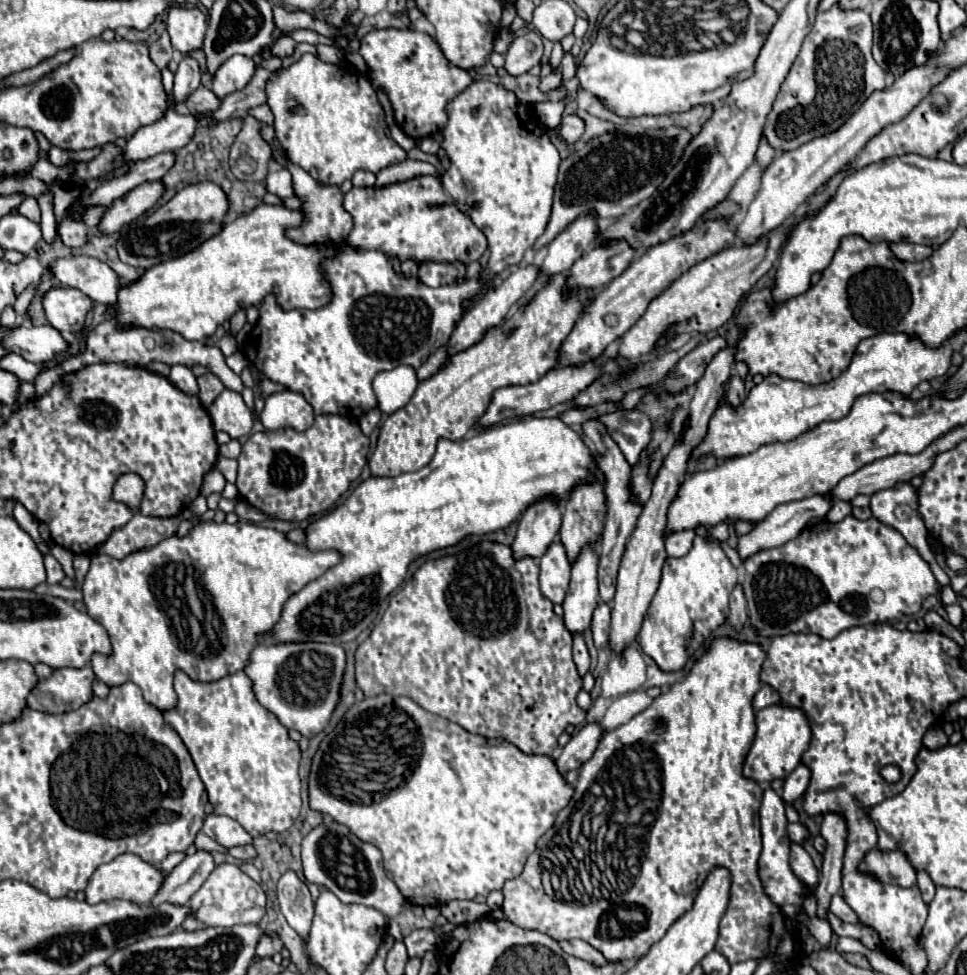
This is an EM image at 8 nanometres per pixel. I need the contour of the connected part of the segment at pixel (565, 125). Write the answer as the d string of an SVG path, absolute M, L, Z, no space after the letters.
M577 114L563 116L563 120L561 120L561 134L563 134L563 138L569 144L579 142L579 138L583 136L583 132L585 132L585 122Z

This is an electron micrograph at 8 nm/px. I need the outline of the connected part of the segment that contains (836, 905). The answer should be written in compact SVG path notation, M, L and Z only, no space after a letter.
M835 894L833 898L831 898L831 912L835 914L835 916L839 916L843 922L855 922L855 924L861 924L859 922L859 918L857 918L857 914L847 906L847 902L841 898L841 894Z

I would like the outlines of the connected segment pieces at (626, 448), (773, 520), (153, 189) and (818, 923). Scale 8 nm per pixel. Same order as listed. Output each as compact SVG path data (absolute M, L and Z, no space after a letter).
M621 410L601 416L601 422L609 426L609 434L613 434L613 440L619 444L625 460L631 466L637 466L641 452L651 442L653 426L649 428L649 418L641 410Z
M815 494L811 498L805 498L805 500L799 500L799 502L789 502L789 504L781 504L777 506L767 518L765 522L759 522L751 534L747 536L741 536L739 538L739 556L745 560L749 558L749 554L755 554L757 550L763 550L765 546L781 546L785 542L789 542L789 538L797 538L797 534L805 528L805 524L813 518L825 518L827 512L831 510L833 506L833 498L829 494Z
M161 180L157 182L143 182L141 186L133 188L129 194L117 198L117 202L111 204L109 214L105 214L105 222L101 222L101 230L103 234L113 234L117 232L121 226L133 222L135 218L139 218L141 214L149 212L157 200L163 196L165 186Z
M801 916L801 922L805 922L807 930L817 938L817 942L821 944L821 948L829 950L831 936L833 936L831 926L825 920L821 920L821 918L809 918L809 916Z

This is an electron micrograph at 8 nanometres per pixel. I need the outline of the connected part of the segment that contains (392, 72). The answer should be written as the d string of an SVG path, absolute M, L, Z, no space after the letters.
M371 30L361 38L361 56L367 62L367 76L373 84L375 90L383 90L387 94L387 98L391 100L393 112L395 112L395 120L399 124L399 128L411 136L413 140L425 138L435 134L437 130L441 130L441 126L445 126L445 104L455 98L461 90L465 90L473 80L469 76L469 72L461 70L461 68L449 68L445 56L441 54L437 42L433 42L433 38L429 34L417 32L417 30Z

